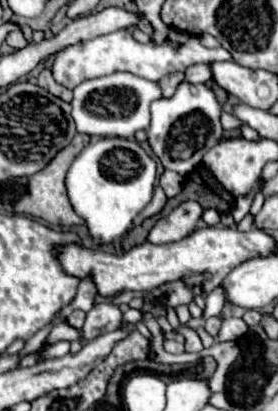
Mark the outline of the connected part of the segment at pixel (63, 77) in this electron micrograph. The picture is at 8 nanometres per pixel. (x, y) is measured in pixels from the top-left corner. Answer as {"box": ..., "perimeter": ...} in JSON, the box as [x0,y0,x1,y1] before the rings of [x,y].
{"box":[51,30,233,90],"perimeter":[[[115,30],[111,34],[105,34],[105,36],[99,36],[99,38],[93,38],[93,40],[79,42],[75,46],[63,48],[55,56],[51,72],[53,72],[53,78],[61,86],[73,90],[75,86],[79,86],[85,80],[107,76],[107,74],[113,74],[113,72],[131,72],[135,76],[141,76],[141,78],[157,82],[165,74],[177,72],[177,70],[187,70],[189,66],[193,66],[197,62],[227,62],[227,60],[229,62],[233,60],[227,50],[223,50],[223,48],[209,50],[209,48],[201,46],[201,42],[195,36],[189,38],[181,48],[175,50],[169,42],[165,42],[161,46],[157,46],[153,42],[139,44],[139,42],[133,40],[129,30]]]}

